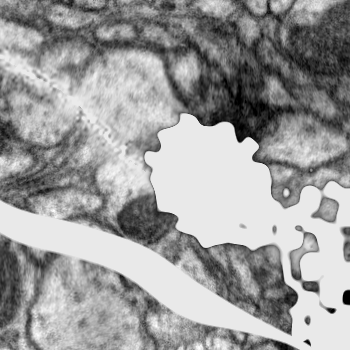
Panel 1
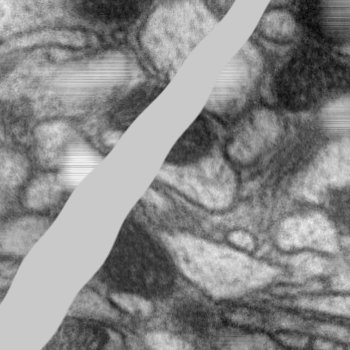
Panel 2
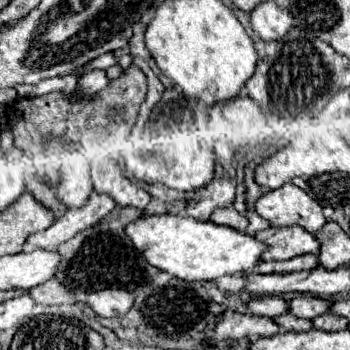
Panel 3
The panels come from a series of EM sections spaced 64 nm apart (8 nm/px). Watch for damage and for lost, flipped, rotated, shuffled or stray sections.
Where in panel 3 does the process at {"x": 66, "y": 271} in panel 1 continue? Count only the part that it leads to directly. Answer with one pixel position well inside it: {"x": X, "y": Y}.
{"x": 199, "y": 46}

